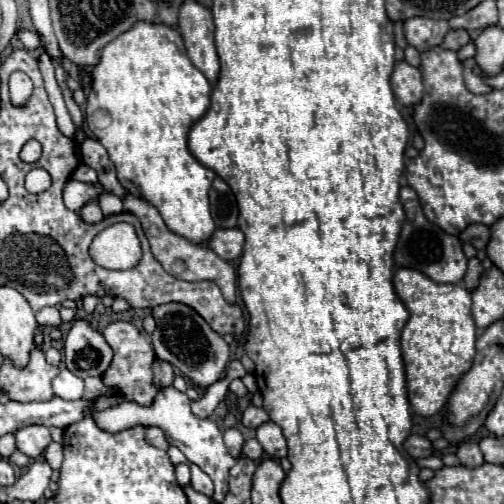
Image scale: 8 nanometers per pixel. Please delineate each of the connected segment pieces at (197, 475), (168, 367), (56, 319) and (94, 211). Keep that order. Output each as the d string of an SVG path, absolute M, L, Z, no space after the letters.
M190 464L190 472L192 472L192 488L204 496L212 496L214 494L214 484L208 478L208 474L204 474L204 470L200 470L200 466Z
M156 360L156 362L154 362L154 384L156 384L158 388L166 388L166 386L172 384L172 378L174 378L172 364L162 362L162 360Z
M48 306L48 308L44 308L44 310L38 310L36 312L36 320L38 320L38 324L42 324L42 326L60 326L60 314L58 314L58 308L54 308L54 306Z
M88 202L88 204L80 210L80 216L82 216L82 220L84 220L84 222L90 222L90 224L100 222L100 220L104 218L104 214L102 214L102 210L100 210L98 202Z

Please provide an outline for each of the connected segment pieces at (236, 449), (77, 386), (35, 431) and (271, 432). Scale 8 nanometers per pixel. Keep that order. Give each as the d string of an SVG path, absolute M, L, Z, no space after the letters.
M228 428L228 430L224 432L224 444L226 444L228 452L230 452L234 458L238 458L238 456L240 456L240 450L242 450L242 444L244 444L244 438L242 438L240 430Z
M66 368L52 380L52 390L62 400L78 400L78 398L82 398L82 388L84 388L84 382Z
M24 426L16 434L16 446L30 458L38 458L50 444L50 428L46 426Z
M266 422L264 426L260 426L256 430L256 440L262 444L264 452L270 458L284 458L286 456L286 440L282 436L280 426L276 426L274 422Z

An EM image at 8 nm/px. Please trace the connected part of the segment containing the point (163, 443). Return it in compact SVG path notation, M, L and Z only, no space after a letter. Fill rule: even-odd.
M152 426L152 428L146 430L146 440L148 440L152 446L160 448L160 450L168 450L168 446L170 446L168 440L166 440L164 430L160 430L160 428L156 428L156 426Z

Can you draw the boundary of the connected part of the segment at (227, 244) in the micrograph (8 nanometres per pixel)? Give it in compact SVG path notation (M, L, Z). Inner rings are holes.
M218 228L212 232L210 240L206 242L210 250L214 250L216 254L220 254L220 258L224 260L236 260L242 254L242 246L244 246L244 234L238 228Z

